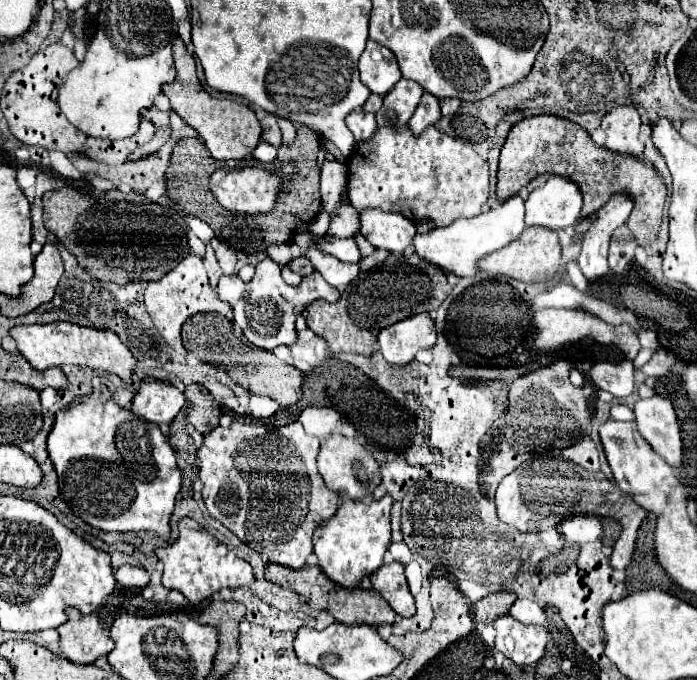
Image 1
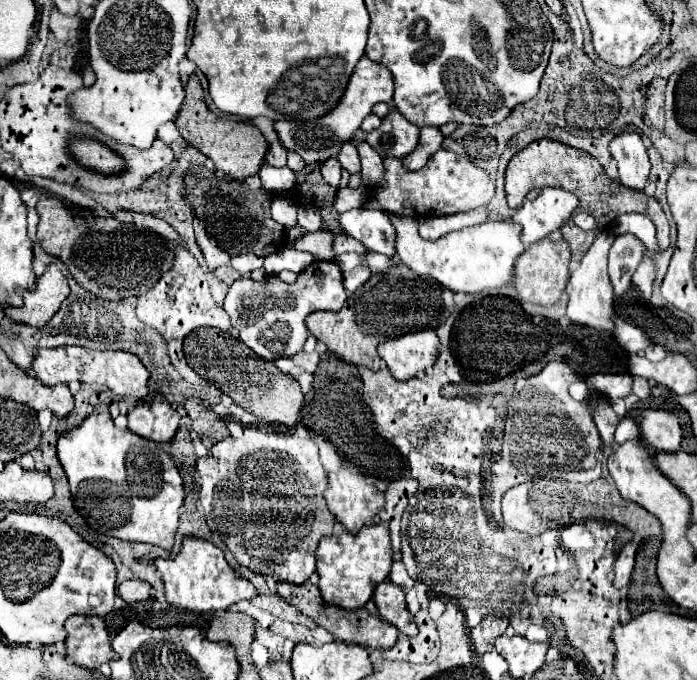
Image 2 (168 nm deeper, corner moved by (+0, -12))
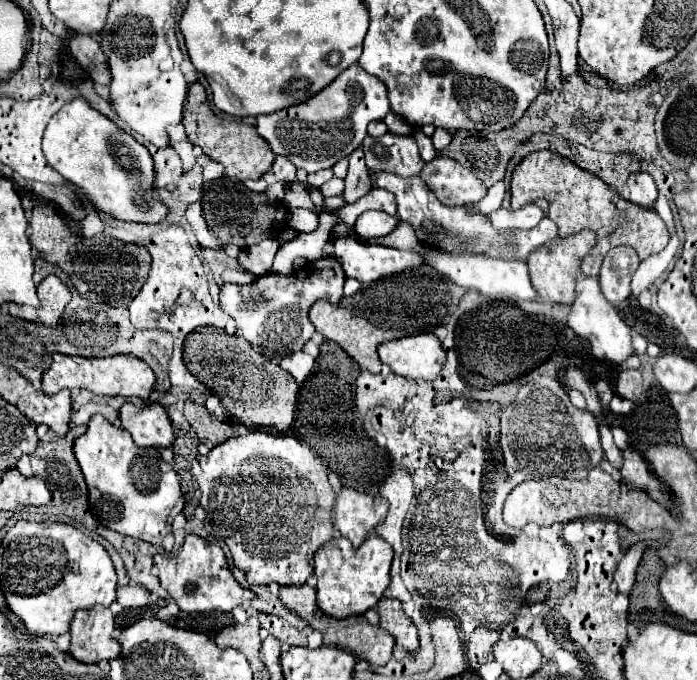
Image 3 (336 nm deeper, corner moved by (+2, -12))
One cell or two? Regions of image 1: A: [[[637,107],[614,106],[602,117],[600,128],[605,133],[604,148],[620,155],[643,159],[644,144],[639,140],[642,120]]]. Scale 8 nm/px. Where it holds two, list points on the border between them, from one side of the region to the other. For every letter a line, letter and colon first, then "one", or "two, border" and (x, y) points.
A: one

